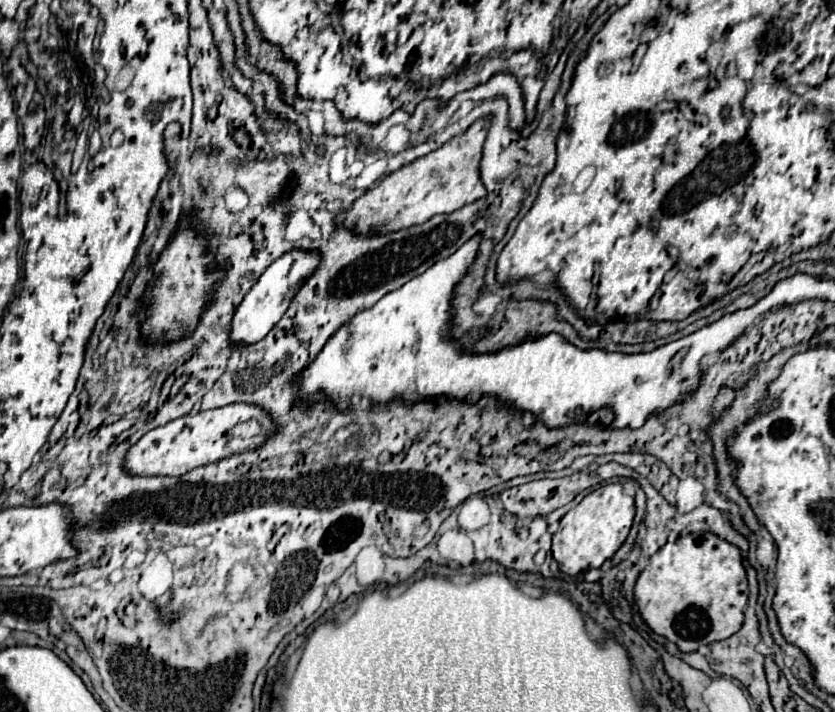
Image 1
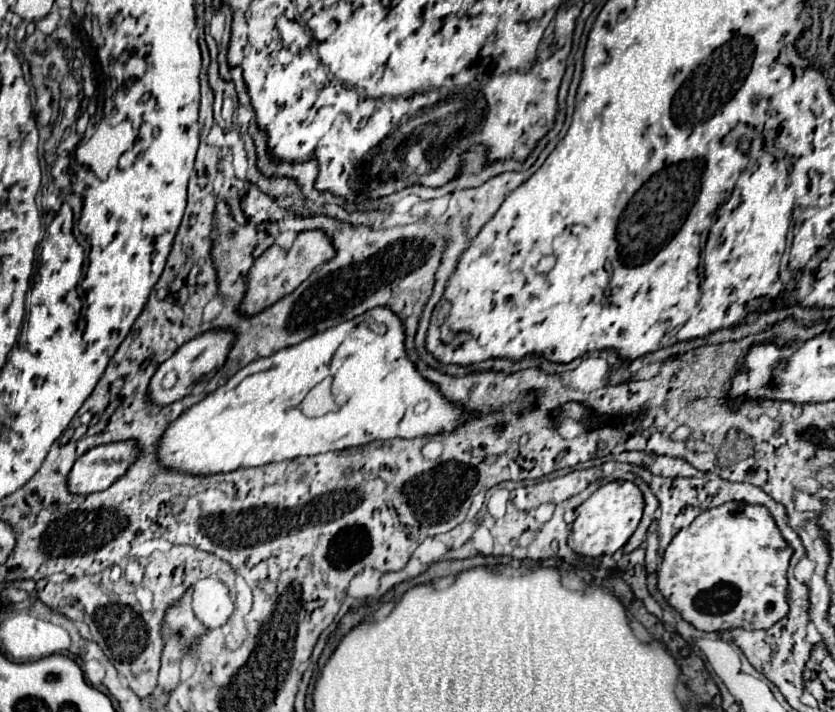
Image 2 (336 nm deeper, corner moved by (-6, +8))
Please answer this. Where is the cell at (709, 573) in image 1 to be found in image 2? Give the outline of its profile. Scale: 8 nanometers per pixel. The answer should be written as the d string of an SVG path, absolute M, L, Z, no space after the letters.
M724 503L700 513L690 527L680 529L658 565L658 589L666 601L698 631L720 633L726 629L768 629L788 613L786 569L792 549L780 537L776 523L762 505Z

